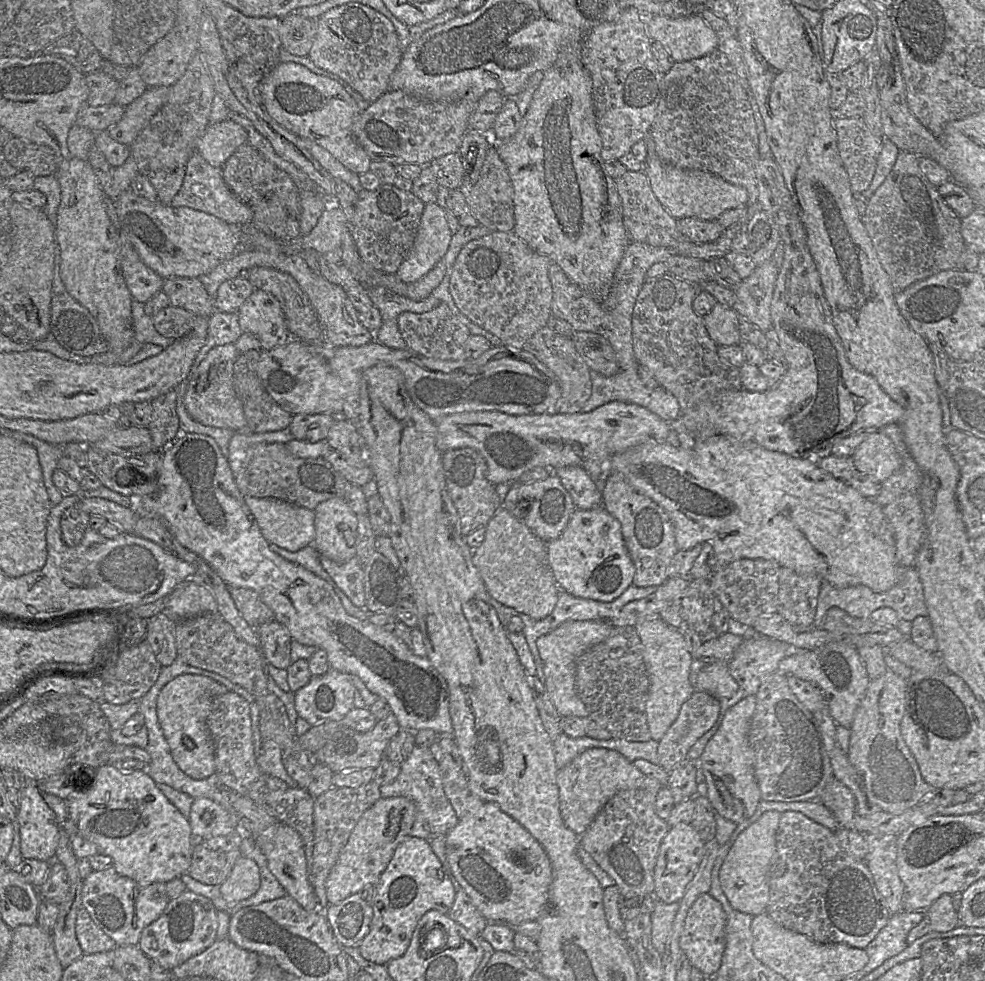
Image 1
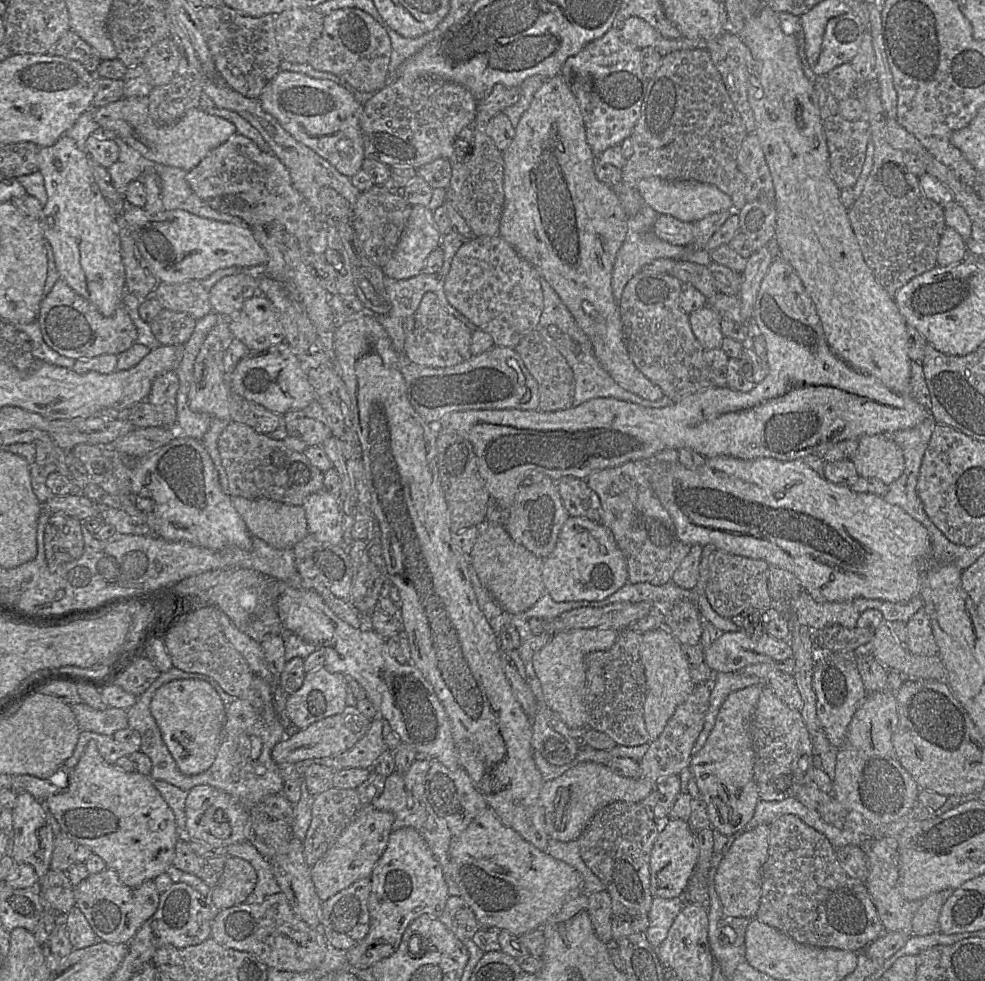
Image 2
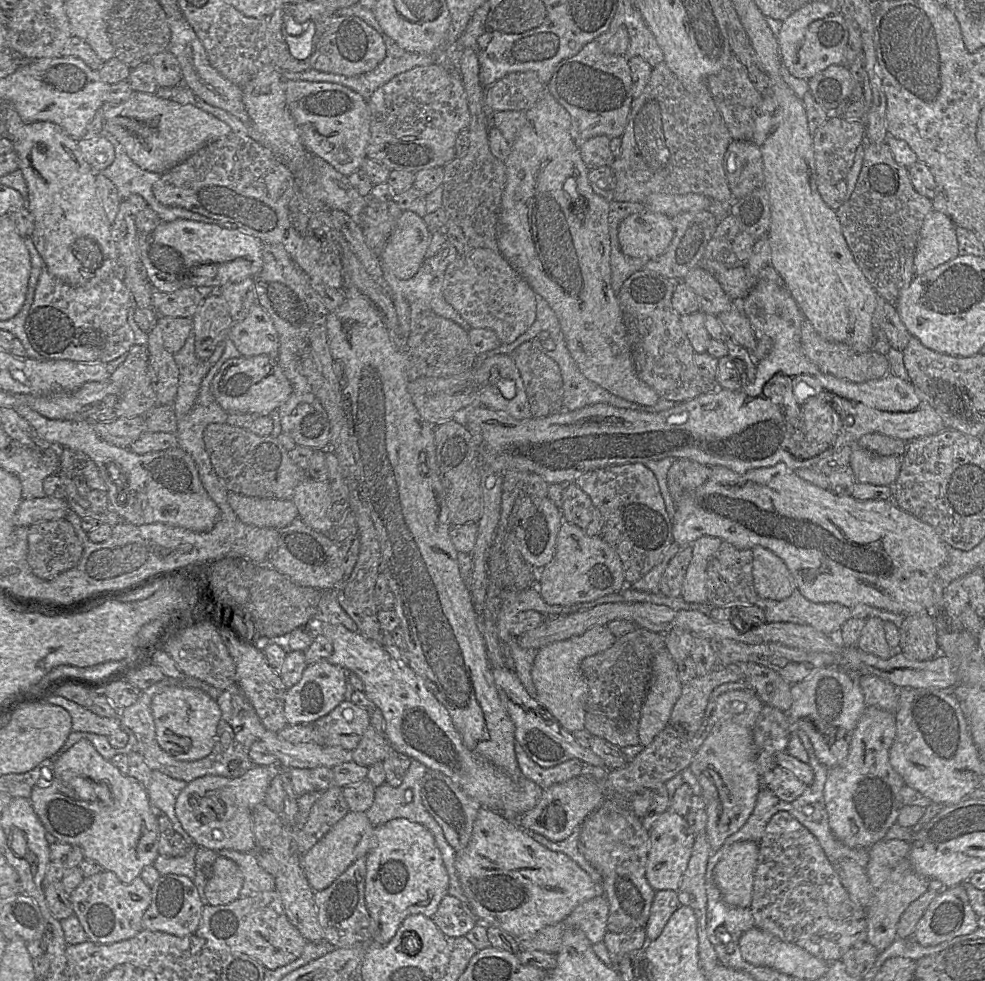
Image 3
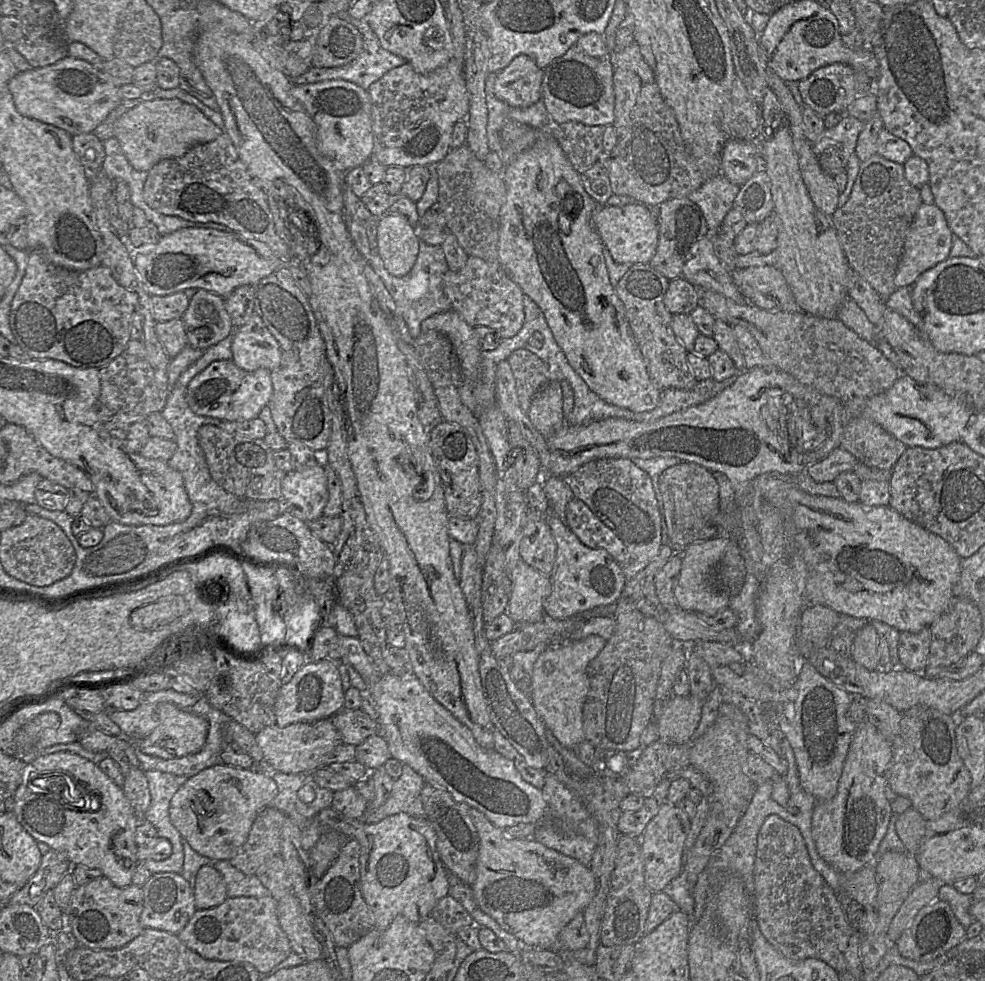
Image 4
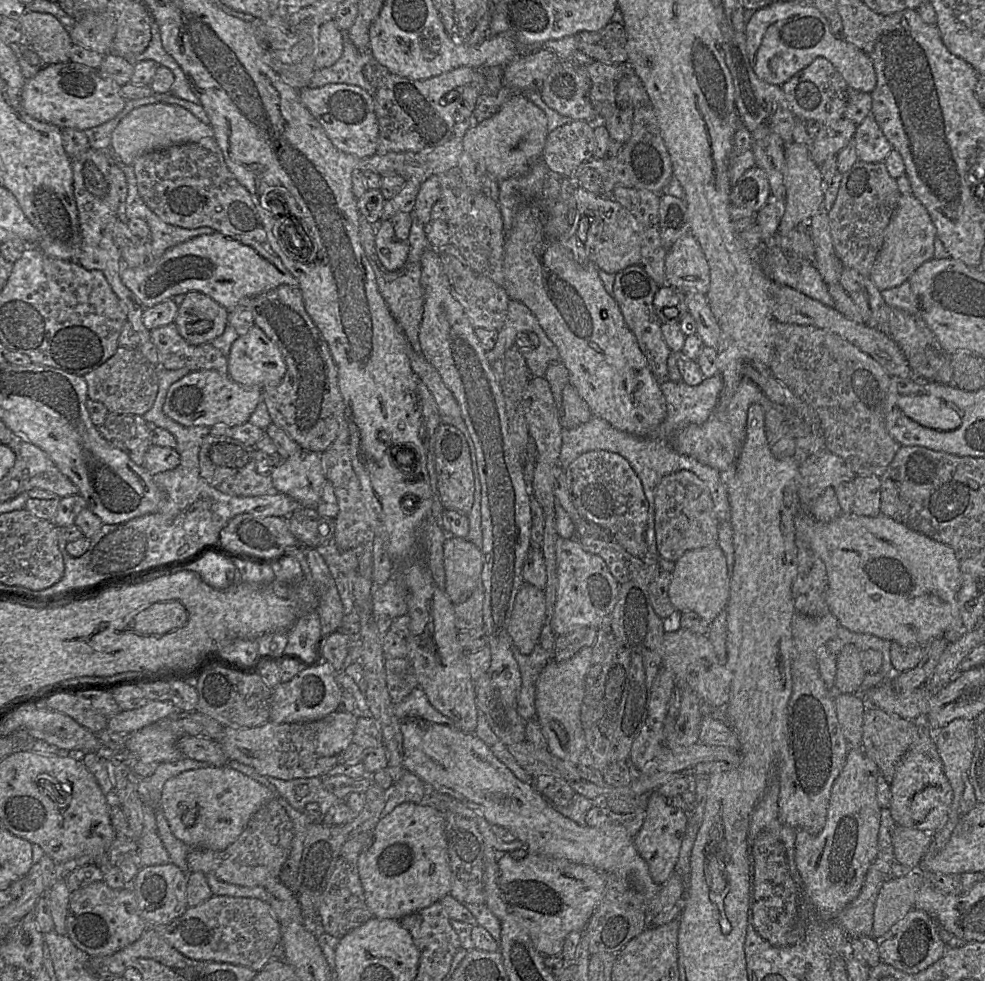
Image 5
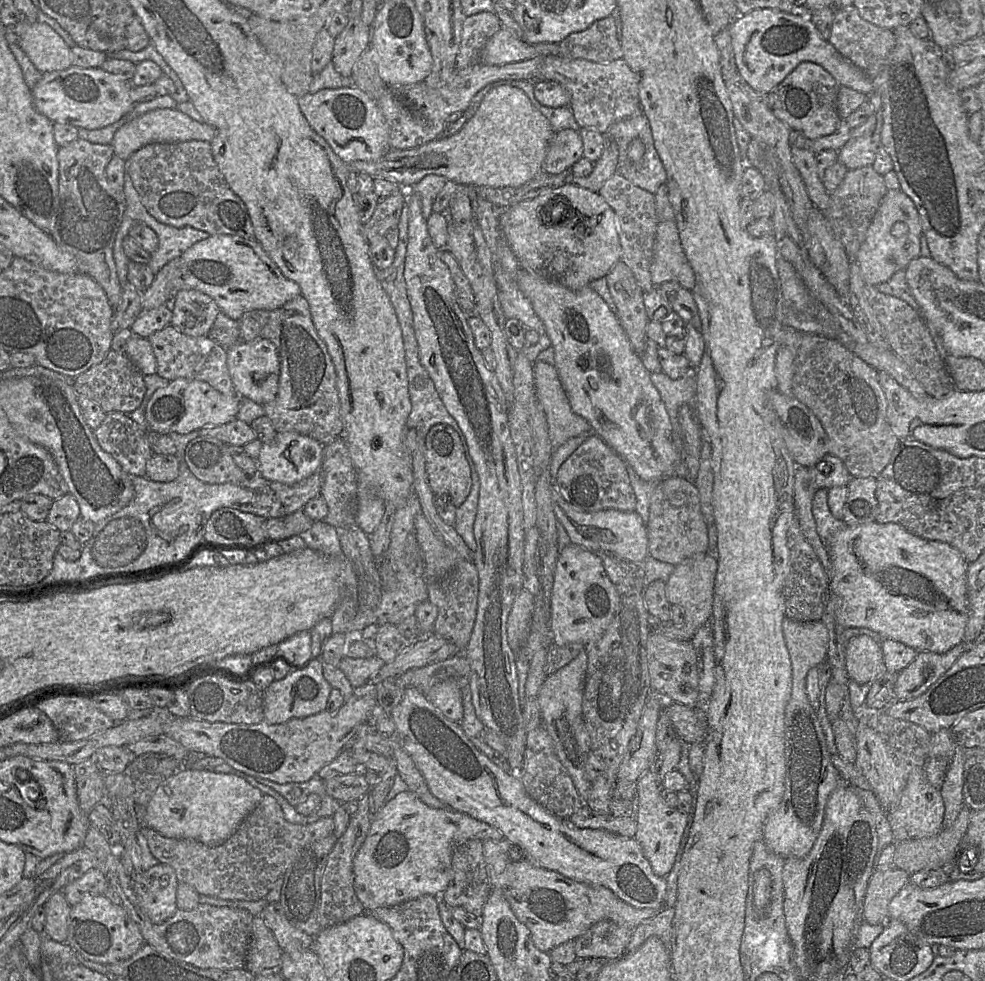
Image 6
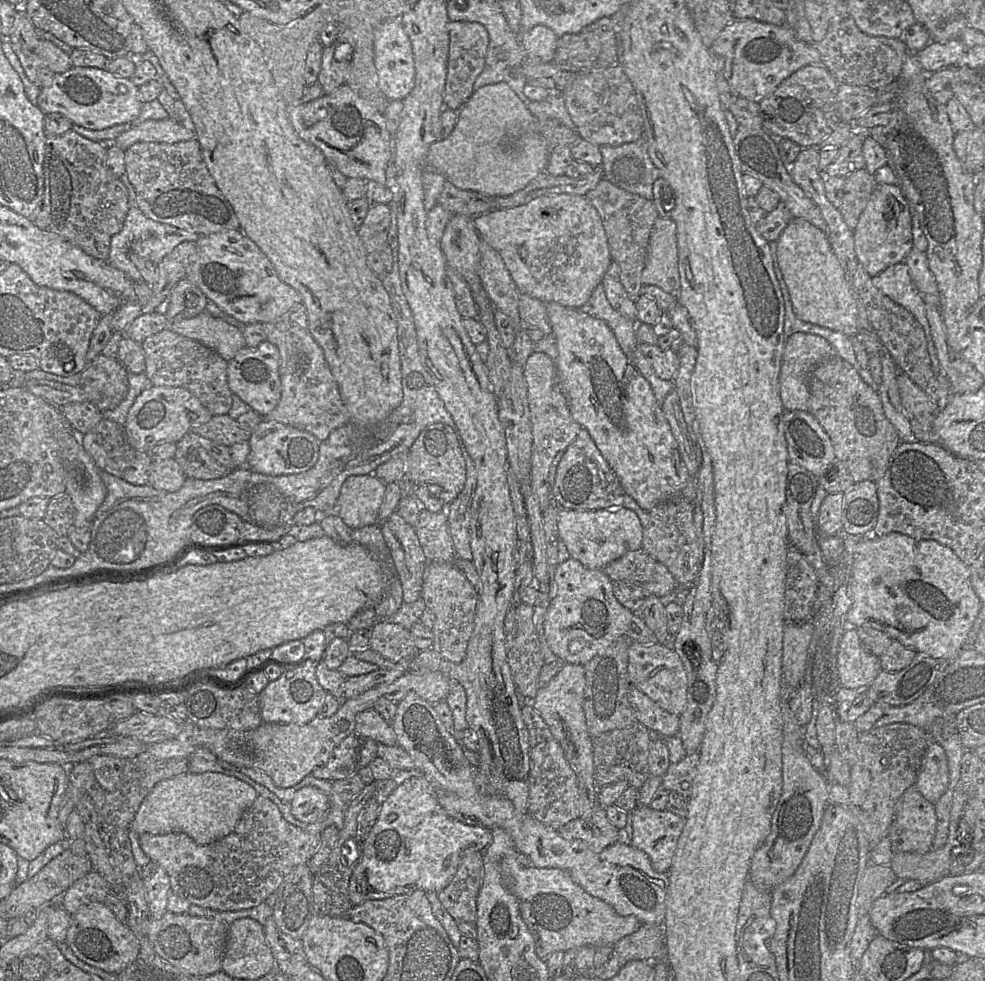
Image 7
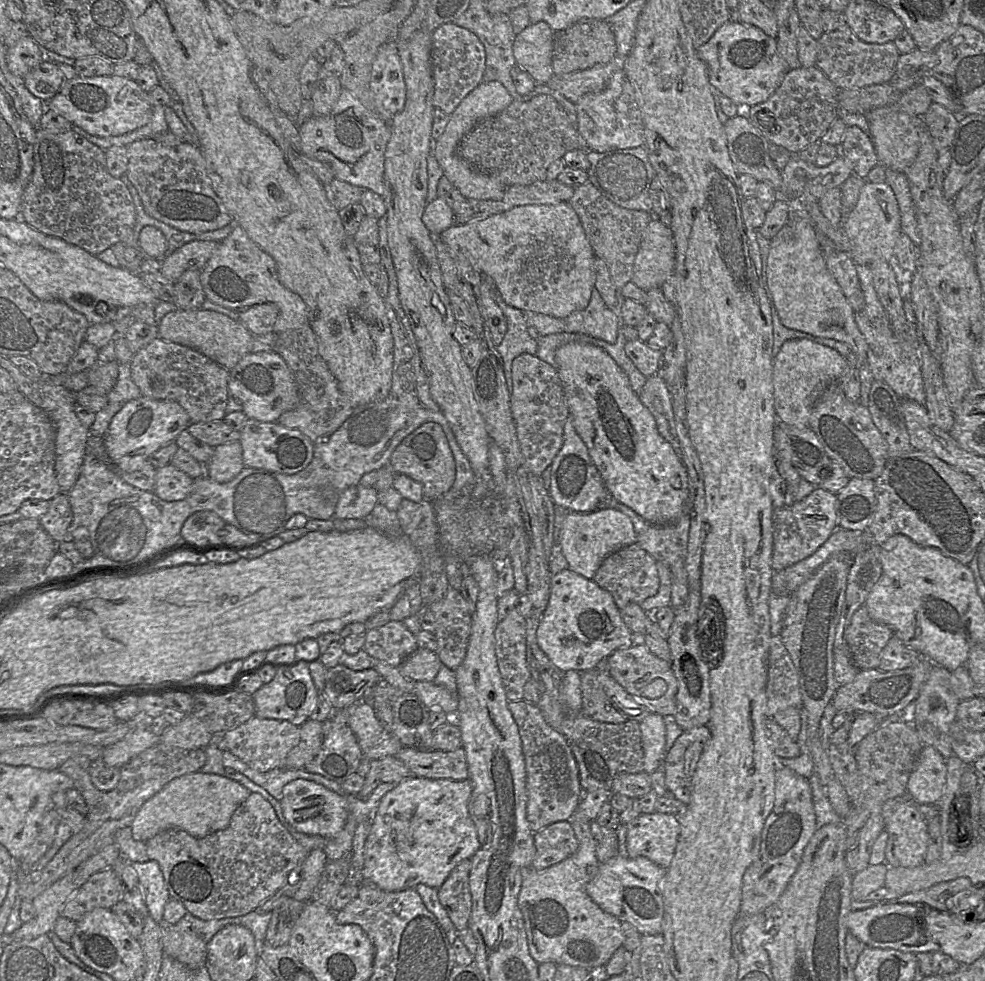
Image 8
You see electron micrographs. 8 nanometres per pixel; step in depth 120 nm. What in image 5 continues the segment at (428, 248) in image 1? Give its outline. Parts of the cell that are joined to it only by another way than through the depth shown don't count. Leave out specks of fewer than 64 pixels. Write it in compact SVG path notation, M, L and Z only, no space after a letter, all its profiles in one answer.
M390 220L380 221L375 228L375 252L387 271L400 269L409 254L408 241L398 240Z

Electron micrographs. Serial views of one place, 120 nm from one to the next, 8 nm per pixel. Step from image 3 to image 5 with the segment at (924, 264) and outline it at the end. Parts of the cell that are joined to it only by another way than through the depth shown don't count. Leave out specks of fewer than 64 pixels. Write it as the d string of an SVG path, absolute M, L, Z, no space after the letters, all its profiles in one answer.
M901 195L885 230L882 247L868 279L880 291L901 285L923 263L934 258L935 240L936 228L926 208L913 195Z

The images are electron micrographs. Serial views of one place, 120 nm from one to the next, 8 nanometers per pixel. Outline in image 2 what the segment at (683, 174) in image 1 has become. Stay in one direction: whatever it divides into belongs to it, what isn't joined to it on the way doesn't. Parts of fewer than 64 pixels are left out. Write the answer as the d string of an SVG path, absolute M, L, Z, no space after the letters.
M649 177L637 183L637 189L645 204L660 215L669 215L683 222L696 222L709 214L719 211L732 211L730 196L718 187L698 181L666 181L658 177Z

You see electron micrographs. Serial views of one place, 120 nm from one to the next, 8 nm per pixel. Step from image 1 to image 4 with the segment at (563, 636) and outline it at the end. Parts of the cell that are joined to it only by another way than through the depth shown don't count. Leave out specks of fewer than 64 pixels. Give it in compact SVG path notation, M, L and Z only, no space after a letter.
M589 635L578 641L551 645L533 665L530 700L547 730L564 748L575 748L584 740L582 712L590 687L586 668L604 648L606 641L599 635Z

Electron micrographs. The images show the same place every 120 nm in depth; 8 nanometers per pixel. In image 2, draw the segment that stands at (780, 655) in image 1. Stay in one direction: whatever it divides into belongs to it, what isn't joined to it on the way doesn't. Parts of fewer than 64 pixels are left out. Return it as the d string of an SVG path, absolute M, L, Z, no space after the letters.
M740 671L713 672L713 678L710 681L711 695L709 709L706 714L703 729L692 749L692 756L705 744L707 737L715 724L719 709L727 696L732 692L757 684L763 684L763 681L756 676L744 675Z

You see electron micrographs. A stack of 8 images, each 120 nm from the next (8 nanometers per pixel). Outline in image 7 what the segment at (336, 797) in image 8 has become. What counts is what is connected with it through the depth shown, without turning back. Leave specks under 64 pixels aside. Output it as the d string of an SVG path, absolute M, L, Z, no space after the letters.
M313 786L299 789L290 802L293 816L305 823L315 823L325 817L329 801L325 793Z

